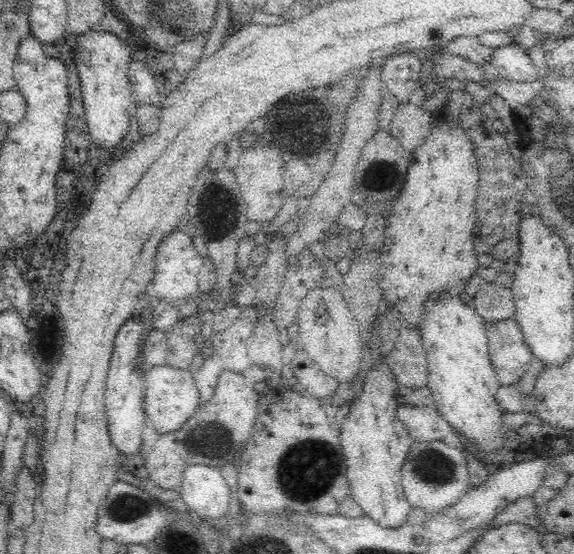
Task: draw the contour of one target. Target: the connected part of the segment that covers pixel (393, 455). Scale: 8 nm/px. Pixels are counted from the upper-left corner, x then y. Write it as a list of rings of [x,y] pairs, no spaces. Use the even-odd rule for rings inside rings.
[[[386,361],[380,366],[373,366],[367,372],[362,394],[355,401],[350,401],[350,411],[341,427],[341,446],[346,457],[347,478],[349,479],[350,497],[360,505],[364,516],[368,516],[382,526],[382,528],[400,527],[407,519],[412,506],[406,500],[401,484],[401,467],[411,450],[413,439],[406,432],[402,422],[396,417],[396,387],[399,383],[394,378],[394,373],[386,365]]]

